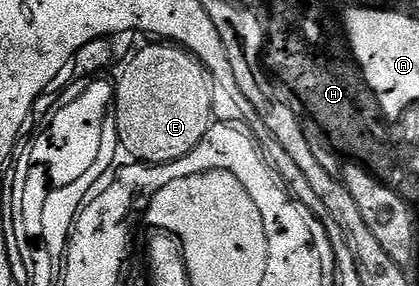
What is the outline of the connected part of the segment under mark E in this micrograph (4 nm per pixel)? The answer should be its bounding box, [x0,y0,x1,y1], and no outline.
[120,48,214,164]

